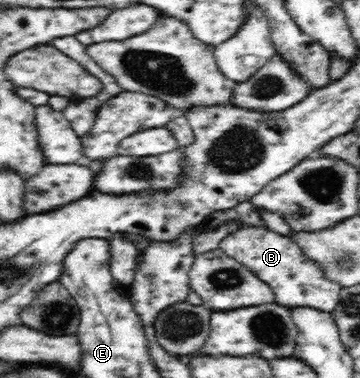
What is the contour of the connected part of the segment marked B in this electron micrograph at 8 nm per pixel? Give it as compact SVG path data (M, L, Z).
M265 224L260 226L240 225L228 233L219 244L219 249L238 262L246 265L260 280L270 285L275 302L285 307L310 307L322 312L336 308L340 300L341 288L338 283L326 279L322 265L304 255L298 243L288 235L278 234Z

